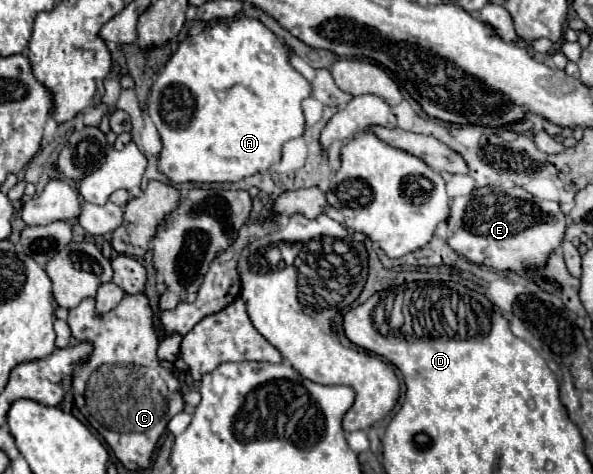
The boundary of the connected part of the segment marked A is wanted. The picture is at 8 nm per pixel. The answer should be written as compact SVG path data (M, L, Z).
M239 17L231 23L217 21L207 25L197 37L181 41L153 83L149 97L147 115L163 141L159 171L173 183L233 183L279 163L281 147L305 131L301 101L311 95L311 83L289 63L291 53L271 29L253 17Z

